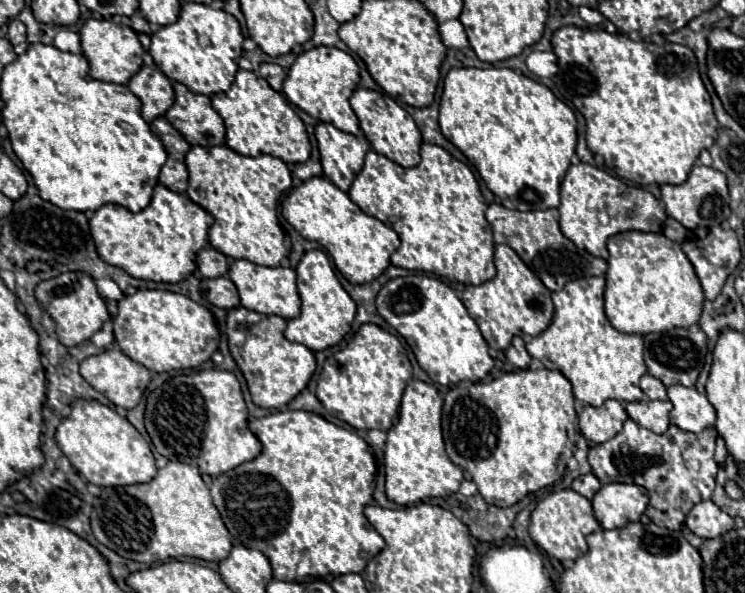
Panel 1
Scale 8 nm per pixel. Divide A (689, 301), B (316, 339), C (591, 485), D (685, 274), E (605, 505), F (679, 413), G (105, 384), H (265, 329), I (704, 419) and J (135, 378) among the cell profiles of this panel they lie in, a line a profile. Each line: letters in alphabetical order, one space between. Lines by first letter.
A D
B
C
E
F I
G J
H

